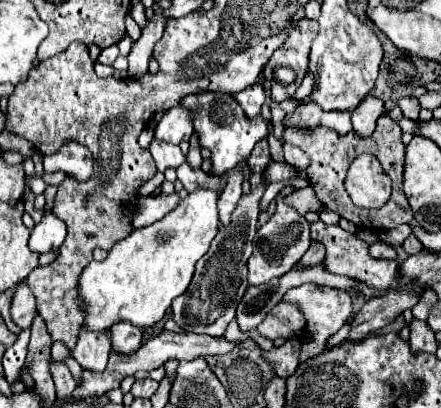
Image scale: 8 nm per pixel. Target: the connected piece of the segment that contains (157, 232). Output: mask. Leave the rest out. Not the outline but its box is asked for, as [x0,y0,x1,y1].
[78,189,218,333]

